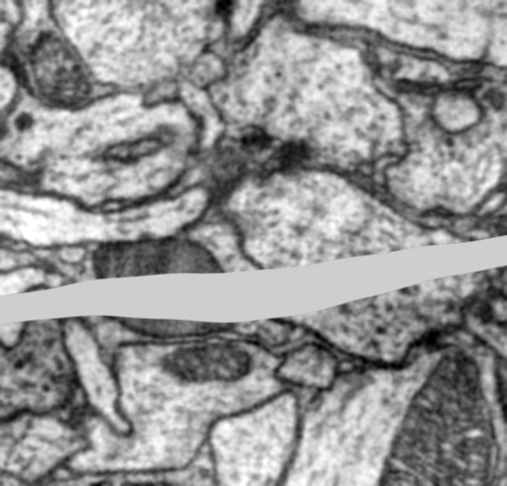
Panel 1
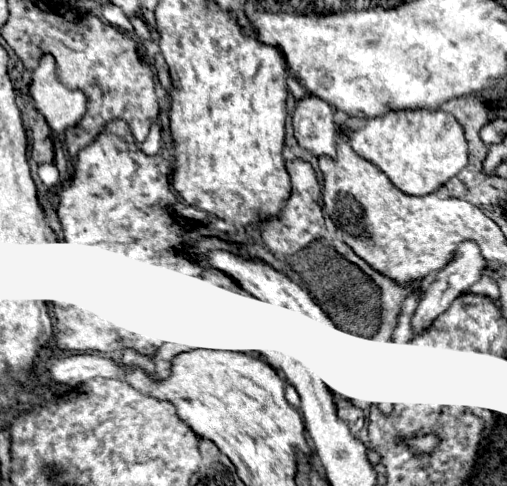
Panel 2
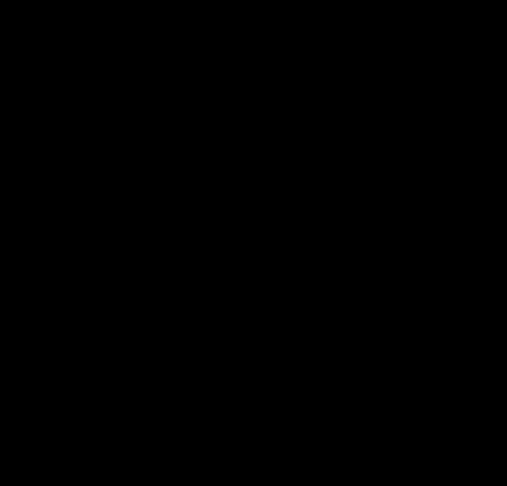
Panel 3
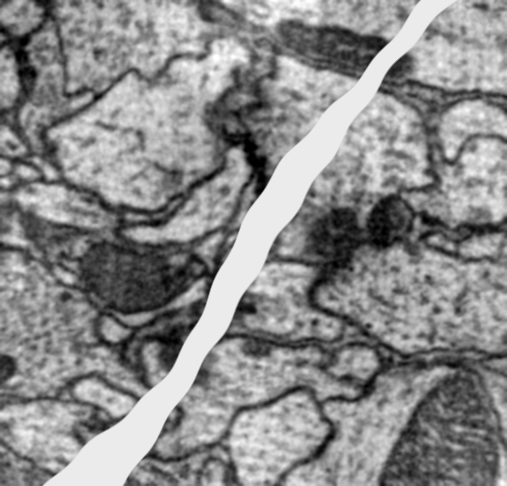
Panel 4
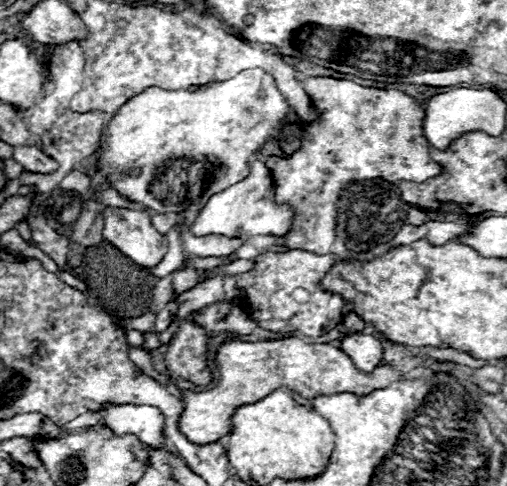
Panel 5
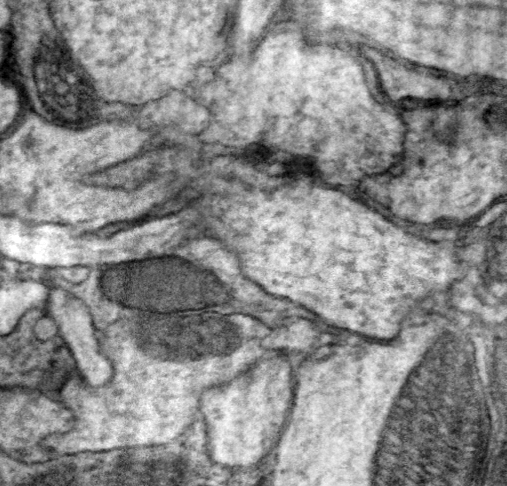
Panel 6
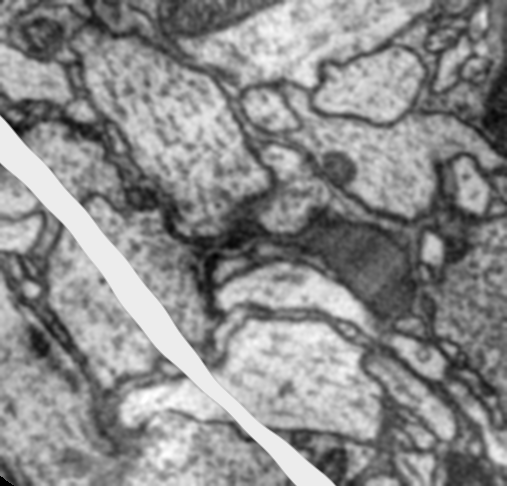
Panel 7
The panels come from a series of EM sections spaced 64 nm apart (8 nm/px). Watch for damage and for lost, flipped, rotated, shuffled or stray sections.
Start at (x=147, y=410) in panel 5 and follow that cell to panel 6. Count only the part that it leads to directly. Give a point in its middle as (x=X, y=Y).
(x=75, y=324)

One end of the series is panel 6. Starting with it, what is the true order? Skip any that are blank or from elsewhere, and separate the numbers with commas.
6, 1, 2, 7, 4, 5

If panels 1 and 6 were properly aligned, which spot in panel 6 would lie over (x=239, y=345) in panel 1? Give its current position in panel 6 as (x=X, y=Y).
(x=234, y=318)

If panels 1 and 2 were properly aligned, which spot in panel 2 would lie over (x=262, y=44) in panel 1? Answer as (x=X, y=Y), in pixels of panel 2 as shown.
(x=84, y=346)

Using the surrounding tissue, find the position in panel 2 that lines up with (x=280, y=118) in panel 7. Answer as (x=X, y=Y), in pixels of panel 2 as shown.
(x=319, y=128)

